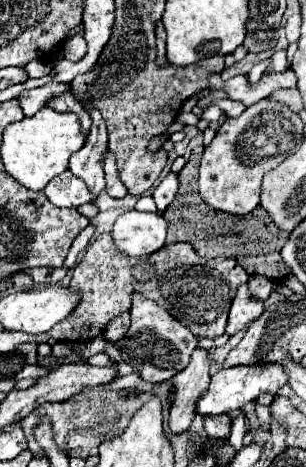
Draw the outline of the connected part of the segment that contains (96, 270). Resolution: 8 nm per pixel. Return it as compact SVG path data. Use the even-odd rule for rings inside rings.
M109 233L97 237L87 247L83 259L73 271L71 287L77 287L83 293L85 275L87 275L85 287L89 297L81 299L75 311L67 319L57 323L53 329L41 335L21 333L21 339L17 339L17 345L47 343L49 339L73 341L73 343L91 341L103 333L105 325L111 319L131 309L133 293L143 293L147 299L157 301L157 305L169 311L175 319L179 319L185 327L189 327L197 337L219 337L225 333L229 307L237 287L249 279L245 269L235 259L205 259L205 257L199 257L195 249L187 243L165 245L157 253L151 253L145 257L129 257L113 245L113 237Z

